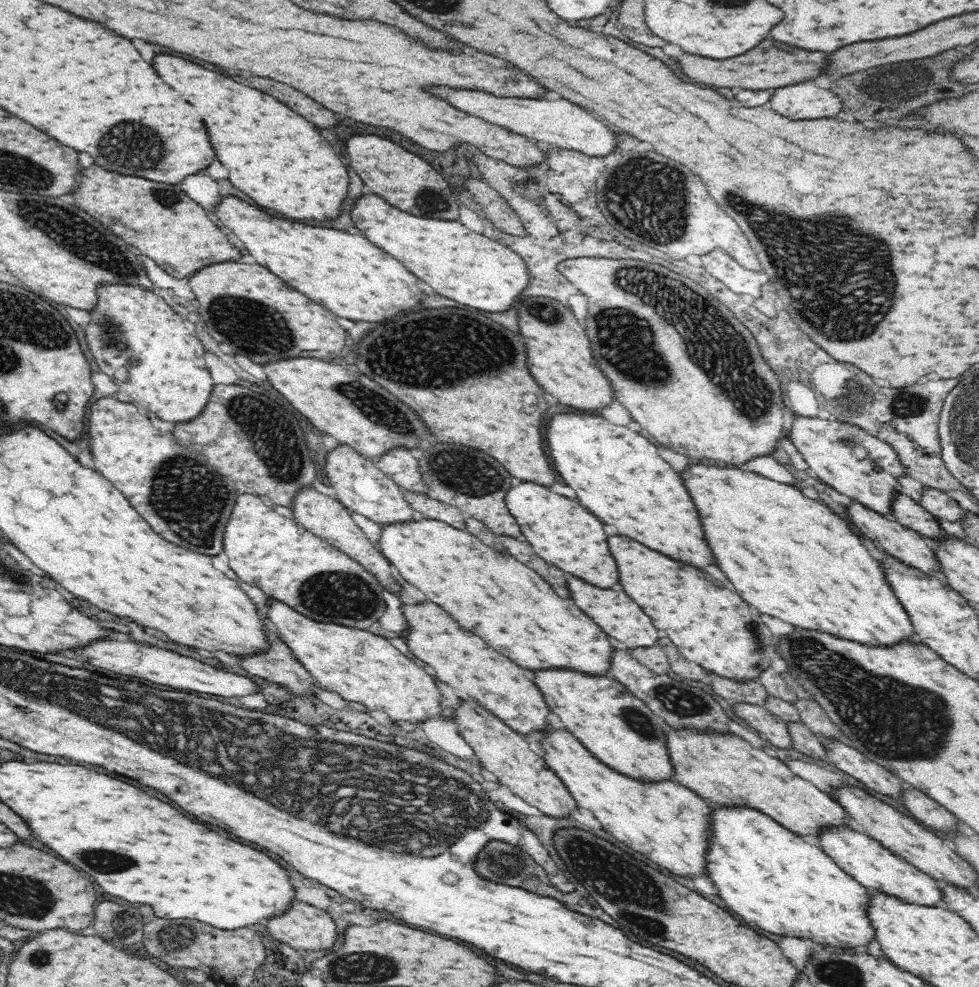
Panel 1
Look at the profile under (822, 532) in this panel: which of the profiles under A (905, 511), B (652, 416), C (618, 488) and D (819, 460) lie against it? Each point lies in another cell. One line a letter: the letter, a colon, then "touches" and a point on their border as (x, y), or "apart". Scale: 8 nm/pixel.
A: apart
B: touches (720, 464)
C: touches (701, 519)
D: apart

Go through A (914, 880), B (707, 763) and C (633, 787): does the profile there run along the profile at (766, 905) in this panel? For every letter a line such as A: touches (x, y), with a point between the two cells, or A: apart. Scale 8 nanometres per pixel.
A: touches (839, 866)
B: touches (769, 817)
C: touches (710, 840)

